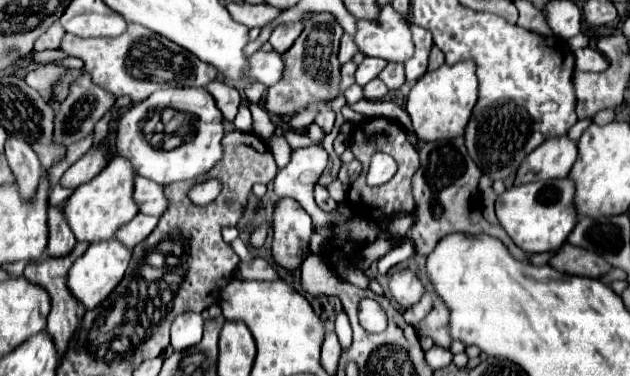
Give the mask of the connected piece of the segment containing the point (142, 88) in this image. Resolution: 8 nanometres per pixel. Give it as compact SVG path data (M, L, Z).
M128 23L128 31L120 37L100 37L100 39L78 39L76 35L64 35L60 49L68 55L80 57L84 69L92 75L92 81L116 97L128 95L132 103L140 103L150 97L156 89L166 87L206 87L218 77L216 67L200 61L190 51L178 47L170 39L152 33L150 29Z

